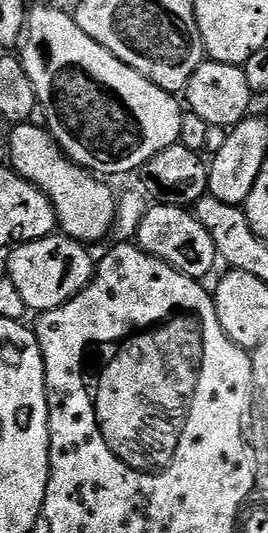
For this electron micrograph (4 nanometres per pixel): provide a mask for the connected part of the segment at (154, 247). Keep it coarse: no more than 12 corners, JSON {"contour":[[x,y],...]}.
{"contour":[[152,203],[137,243],[202,281],[217,265],[194,211]]}

